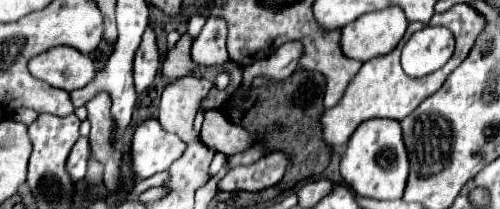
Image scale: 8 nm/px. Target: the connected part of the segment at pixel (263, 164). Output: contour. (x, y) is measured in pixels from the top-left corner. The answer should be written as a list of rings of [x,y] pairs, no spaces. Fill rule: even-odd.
[[[271,153],[261,157],[255,165],[247,167],[245,177],[239,181],[237,177],[223,177],[219,181],[219,185],[225,191],[235,191],[235,189],[245,189],[245,191],[261,191],[265,187],[273,187],[275,183],[281,181],[281,177],[285,175],[289,159],[283,153]]]

